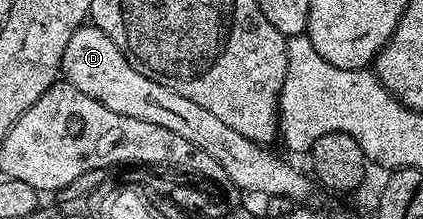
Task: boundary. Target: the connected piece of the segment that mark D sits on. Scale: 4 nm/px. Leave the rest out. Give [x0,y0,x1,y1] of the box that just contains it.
[60,25,316,203]

